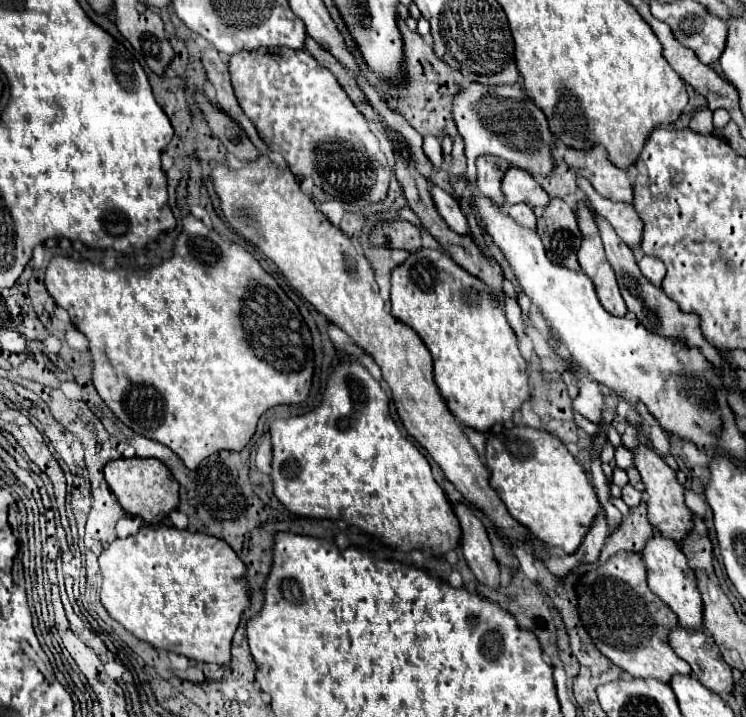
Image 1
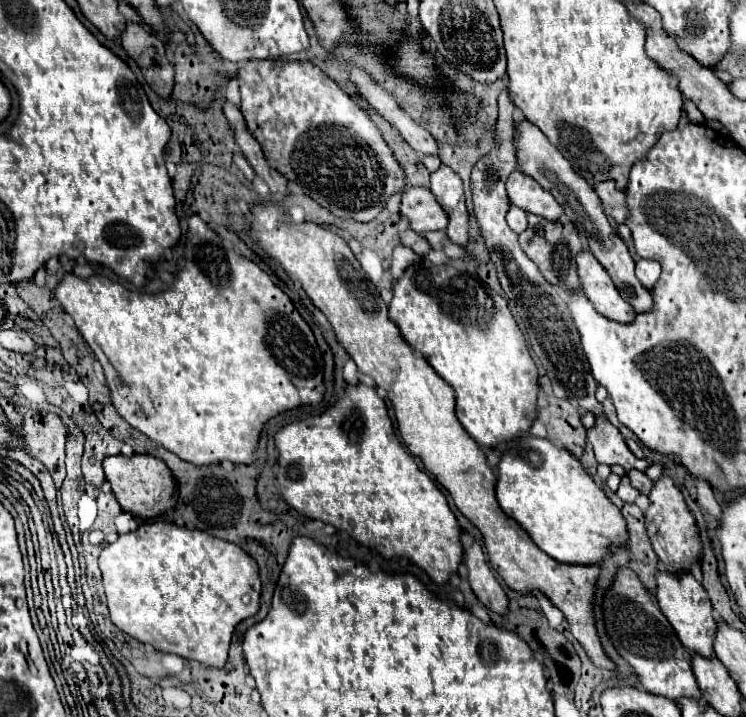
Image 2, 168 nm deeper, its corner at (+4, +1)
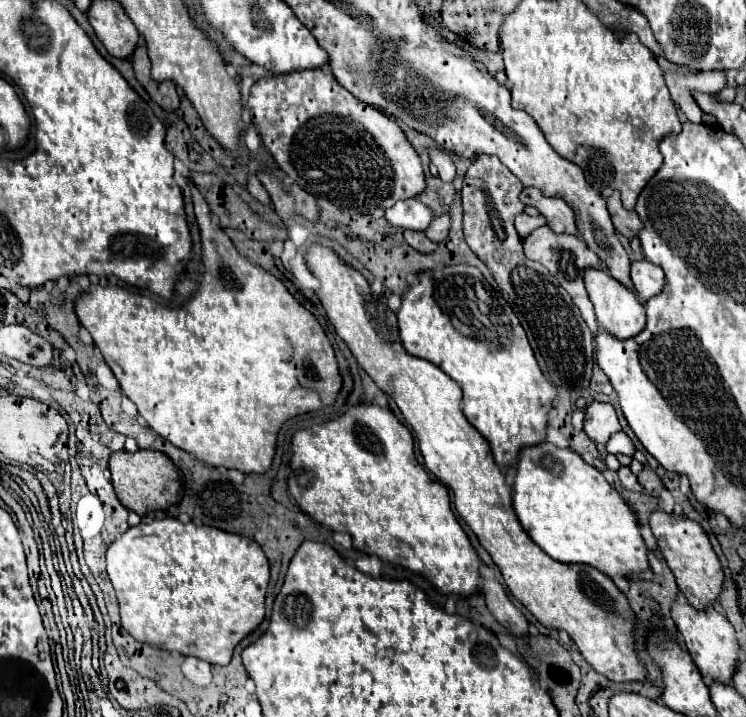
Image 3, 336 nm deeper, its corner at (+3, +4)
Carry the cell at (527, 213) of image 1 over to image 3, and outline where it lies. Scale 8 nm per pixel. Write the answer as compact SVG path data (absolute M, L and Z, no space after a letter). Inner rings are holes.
M519 213L519 215L515 217L515 229L517 229L517 233L519 233L521 239L527 237L535 227L541 227L541 225L545 225L545 217L543 217L543 215L539 215L539 217L529 217L529 215L525 215L525 213Z

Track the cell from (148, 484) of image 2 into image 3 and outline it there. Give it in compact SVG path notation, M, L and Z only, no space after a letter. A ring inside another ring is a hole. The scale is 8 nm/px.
M115 451L109 457L109 471L119 501L129 511L135 511L141 517L147 513L155 513L159 509L167 509L181 497L179 471L171 463L171 459L161 451L135 451L135 453Z

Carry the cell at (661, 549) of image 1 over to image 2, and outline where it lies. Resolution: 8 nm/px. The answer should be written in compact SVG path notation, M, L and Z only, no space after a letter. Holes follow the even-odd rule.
M658 572L658 588L656 588L656 600L672 624L678 640L692 652L700 654L704 658L714 658L714 632L718 630L718 624L714 620L714 608L712 602L700 582L690 574L686 576L674 576L668 572Z

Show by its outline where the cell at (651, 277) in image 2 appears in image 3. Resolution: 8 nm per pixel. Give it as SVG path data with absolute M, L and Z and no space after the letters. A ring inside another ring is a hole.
M641 259L631 263L631 279L635 285L635 291L643 297L643 301L651 299L659 289L663 289L663 269L659 265L651 265L649 261Z

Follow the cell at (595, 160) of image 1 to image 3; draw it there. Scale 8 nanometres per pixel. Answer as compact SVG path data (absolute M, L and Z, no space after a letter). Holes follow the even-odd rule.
M617 191L607 199L607 209L611 213L611 219L613 219L613 225L615 225L617 233L621 233L625 237L633 237L643 227L639 215L635 211L627 211L621 205L621 199L619 199L619 193Z

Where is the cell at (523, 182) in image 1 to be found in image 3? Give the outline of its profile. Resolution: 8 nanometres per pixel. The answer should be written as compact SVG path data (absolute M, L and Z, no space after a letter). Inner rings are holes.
M525 187L523 193L521 193L521 201L523 201L525 205L535 207L541 215L545 215L549 227L551 227L555 233L577 233L573 211L571 211L571 207L569 207L565 201L561 201L559 197L545 197L539 189L535 189L535 187Z

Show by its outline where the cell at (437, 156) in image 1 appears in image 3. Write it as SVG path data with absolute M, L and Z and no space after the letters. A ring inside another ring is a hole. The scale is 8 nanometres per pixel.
M411 197L411 199L397 201L391 209L387 209L385 219L395 227L425 231L435 219L435 213L431 211L431 207L421 203L417 197Z

